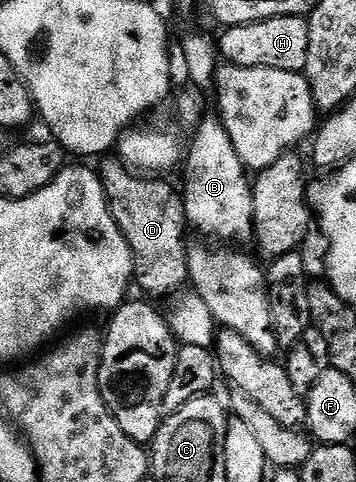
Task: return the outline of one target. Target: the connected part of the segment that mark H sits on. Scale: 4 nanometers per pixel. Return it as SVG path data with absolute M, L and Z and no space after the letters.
M273 17L247 25L231 25L221 30L222 38L219 36L216 44L221 60L231 65L302 73L308 63L309 26L306 17Z

